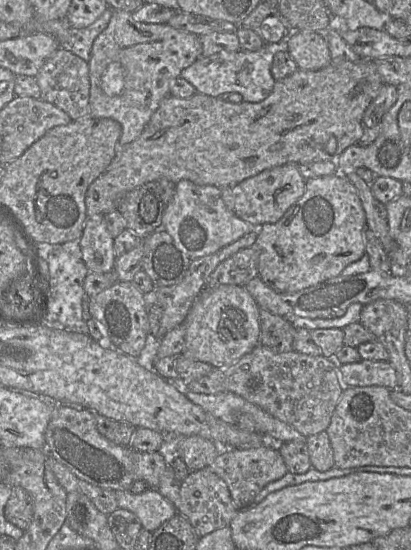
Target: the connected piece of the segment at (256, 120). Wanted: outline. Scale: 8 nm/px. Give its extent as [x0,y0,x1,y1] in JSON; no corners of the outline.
[85,60,383,216]

